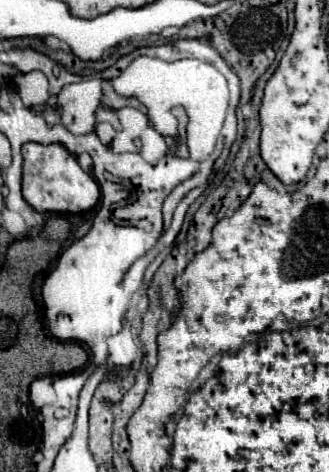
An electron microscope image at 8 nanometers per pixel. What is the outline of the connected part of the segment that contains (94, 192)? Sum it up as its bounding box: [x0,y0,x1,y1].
[22,144,100,212]

